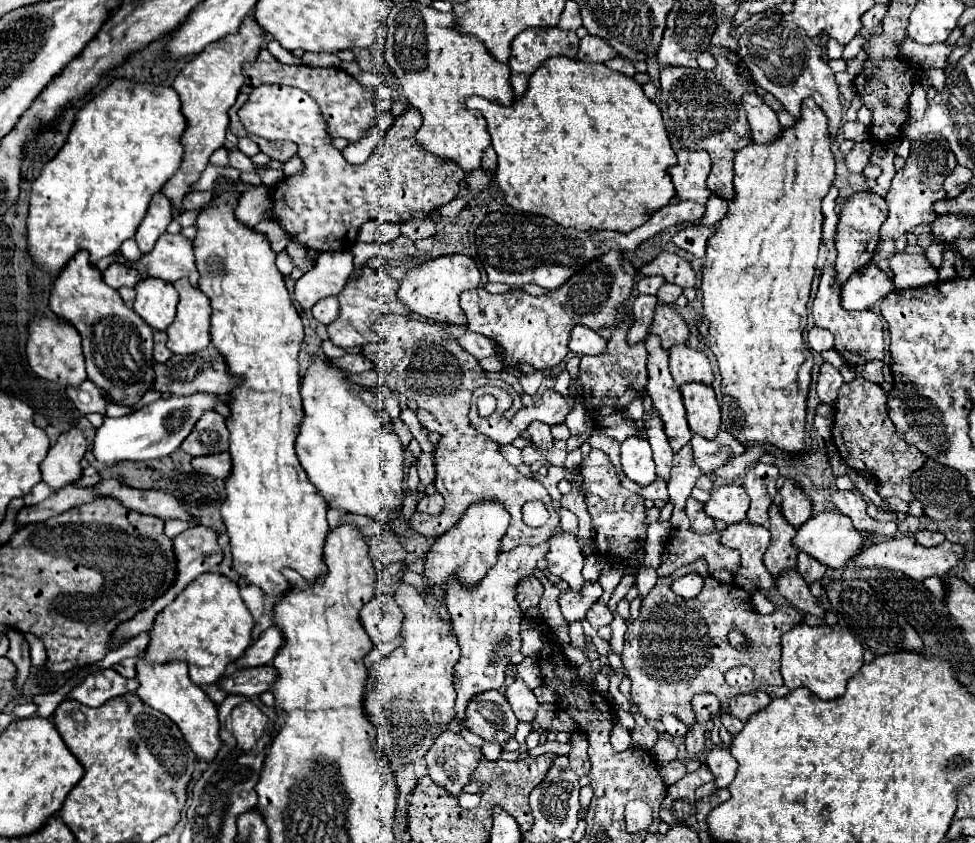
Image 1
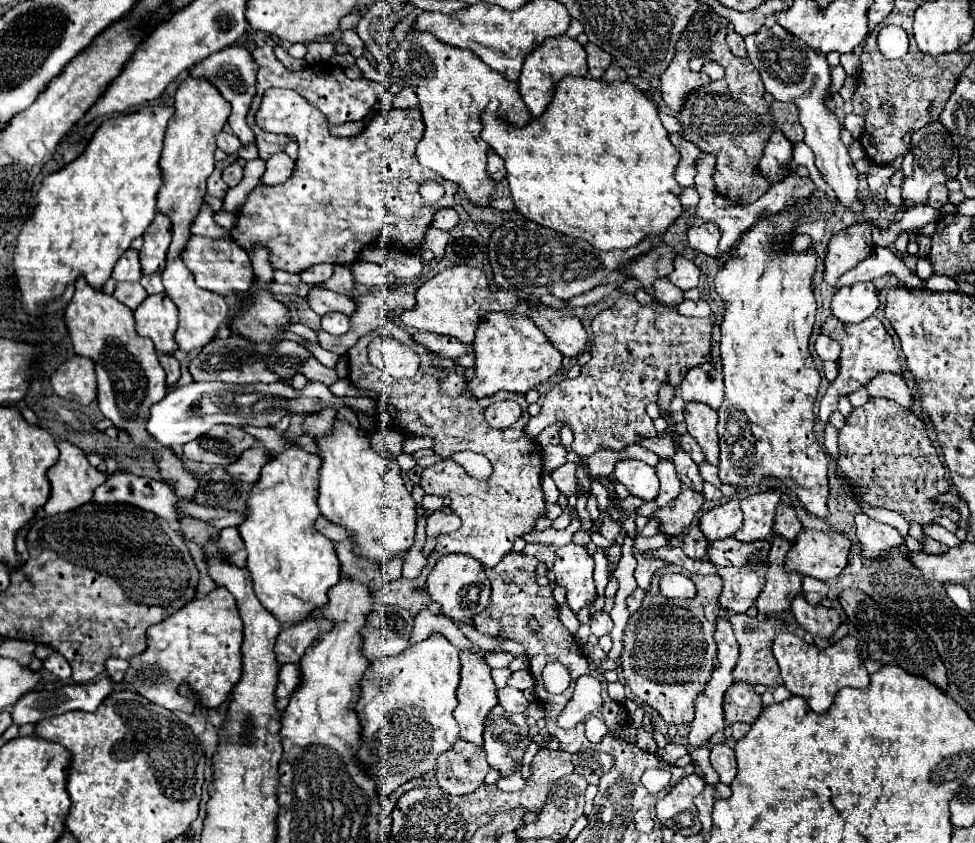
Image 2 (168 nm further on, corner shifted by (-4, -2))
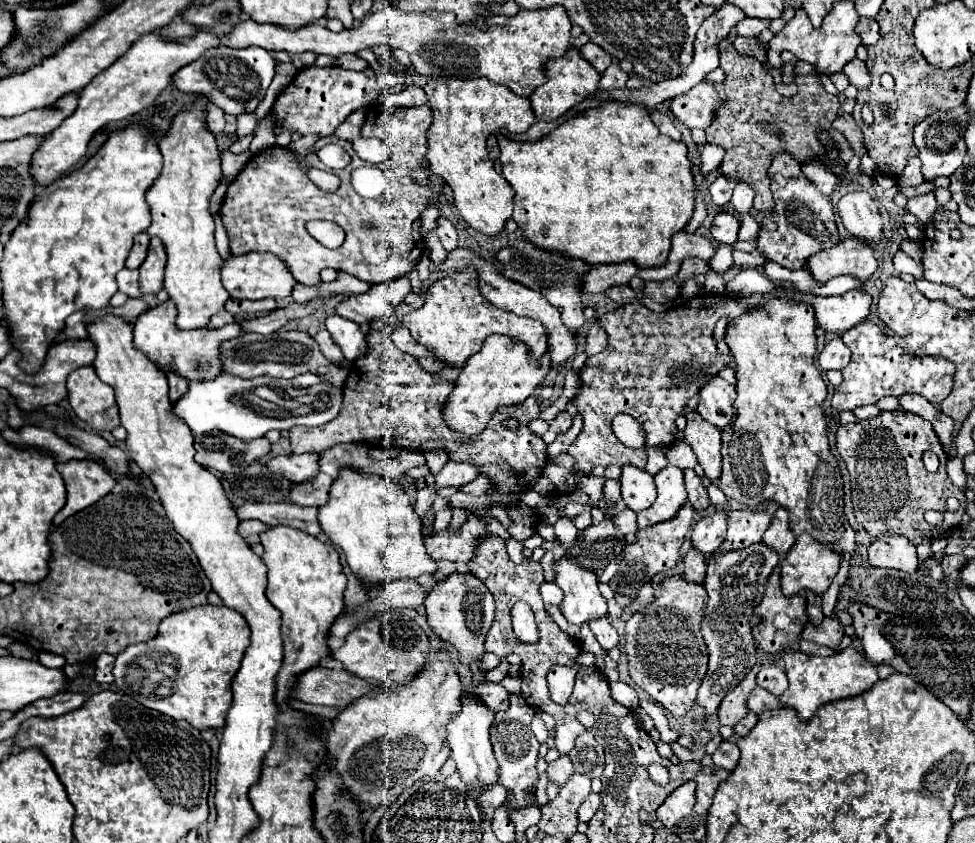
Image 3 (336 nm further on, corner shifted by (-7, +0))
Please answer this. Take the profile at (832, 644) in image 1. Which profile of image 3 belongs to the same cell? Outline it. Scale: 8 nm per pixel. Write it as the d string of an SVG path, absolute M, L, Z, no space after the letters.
M848 646L842 652L828 658L810 656L800 650L788 648L788 652L784 652L782 658L784 658L784 670L786 670L790 686L780 696L780 702L786 708L794 708L802 720L812 718L812 714L816 714L816 710L822 704L842 700L848 696L858 696L860 692L868 690L878 680L876 666L854 646Z

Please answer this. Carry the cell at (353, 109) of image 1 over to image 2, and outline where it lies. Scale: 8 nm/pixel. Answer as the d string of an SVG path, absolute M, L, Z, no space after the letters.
M269 44L255 48L253 50L253 58L255 58L257 66L259 66L259 74L257 74L257 98L253 100L253 106L251 106L246 116L246 122L251 126L251 130L255 132L259 156L263 160L269 160L277 152L283 152L283 148L287 144L287 136L263 132L257 126L257 122L255 122L255 114L259 109L259 104L261 104L261 98L263 98L265 90L269 90L269 88L289 88L289 90L295 90L313 108L317 108L327 118L329 124L343 124L343 122L359 122L359 120L363 120L369 114L369 110L373 108L375 100L385 92L383 84L379 84L375 80L369 80L369 78L351 80L351 78L345 76L345 72L341 68L331 68L331 64L311 64L311 66L305 66L303 70L299 70L299 72L289 72L275 58L273 46L269 46Z

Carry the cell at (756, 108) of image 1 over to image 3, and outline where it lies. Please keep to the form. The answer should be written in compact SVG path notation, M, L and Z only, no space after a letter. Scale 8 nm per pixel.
M788 152L774 156L770 164L770 190L774 194L774 210L762 220L758 232L758 250L768 256L768 260L778 262L788 270L800 270L806 266L808 256L830 248L840 242L836 228L834 206L828 196L820 194L802 174L800 162Z

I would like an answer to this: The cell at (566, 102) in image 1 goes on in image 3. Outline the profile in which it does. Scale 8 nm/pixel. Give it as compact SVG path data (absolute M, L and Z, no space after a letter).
M606 100L604 104L596 108L588 108L588 112L580 112L580 116L572 116L572 120L566 120L564 124L556 126L548 136L536 140L536 142L518 142L504 136L500 130L496 134L498 146L500 146L500 162L502 162L502 176L508 180L508 184L514 188L514 214L512 218L522 228L524 238L534 242L540 248L556 250L562 254L568 254L572 258L582 258L590 264L608 264L608 262L624 262L632 260L638 266L660 266L668 258L670 252L670 238L672 234L680 232L694 212L694 180L690 172L690 160L686 156L686 144L674 142L672 138L660 134L656 124L652 124L650 112L642 108L642 104L616 104L616 100Z

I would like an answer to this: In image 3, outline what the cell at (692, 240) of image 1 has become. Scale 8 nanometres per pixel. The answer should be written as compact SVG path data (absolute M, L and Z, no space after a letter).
M720 212L720 214L716 214L716 218L714 218L712 226L710 226L710 236L716 242L734 244L738 240L738 230L740 230L738 218L734 218L728 212Z

